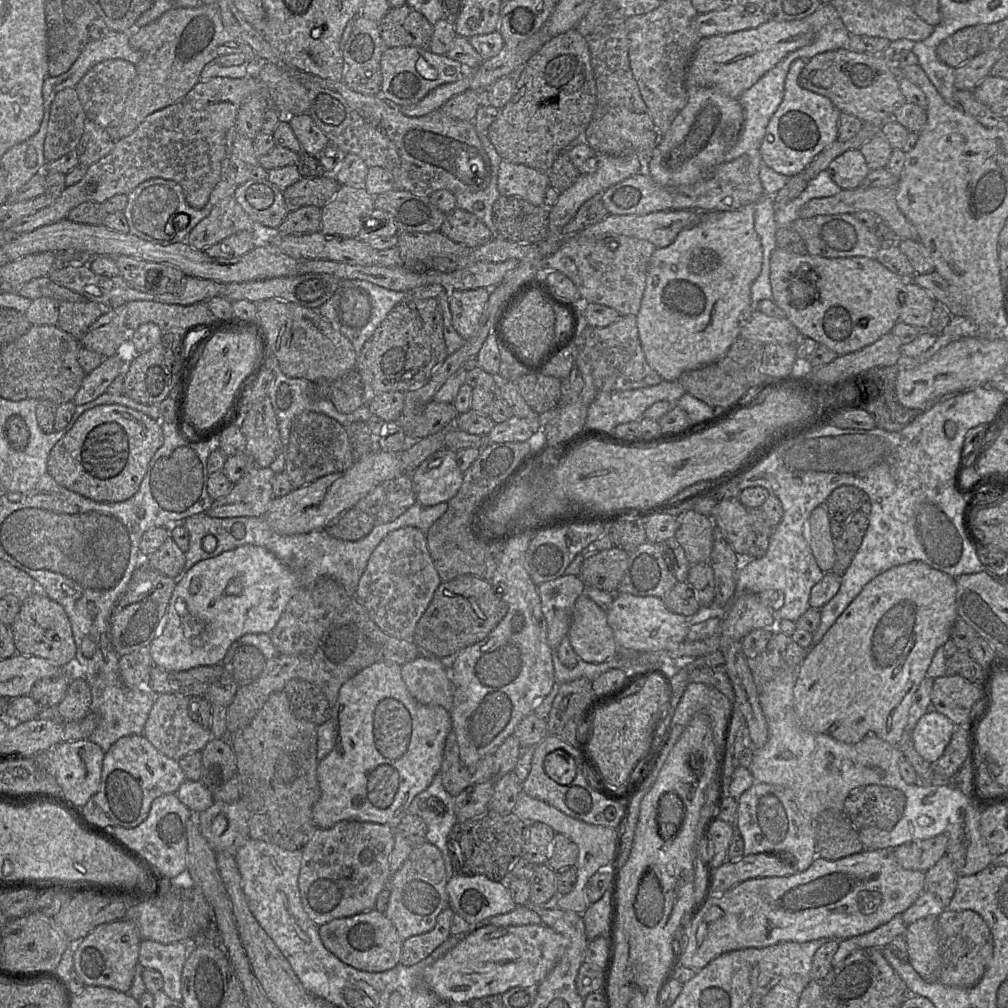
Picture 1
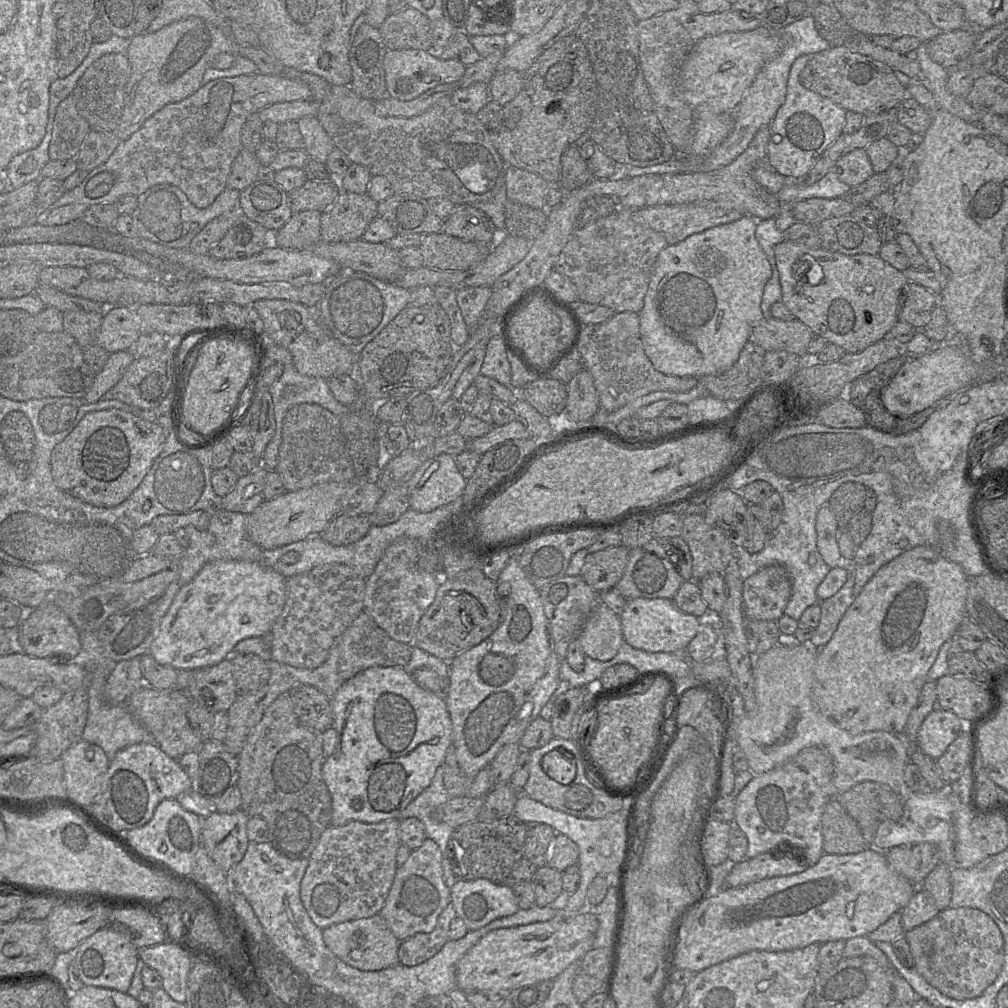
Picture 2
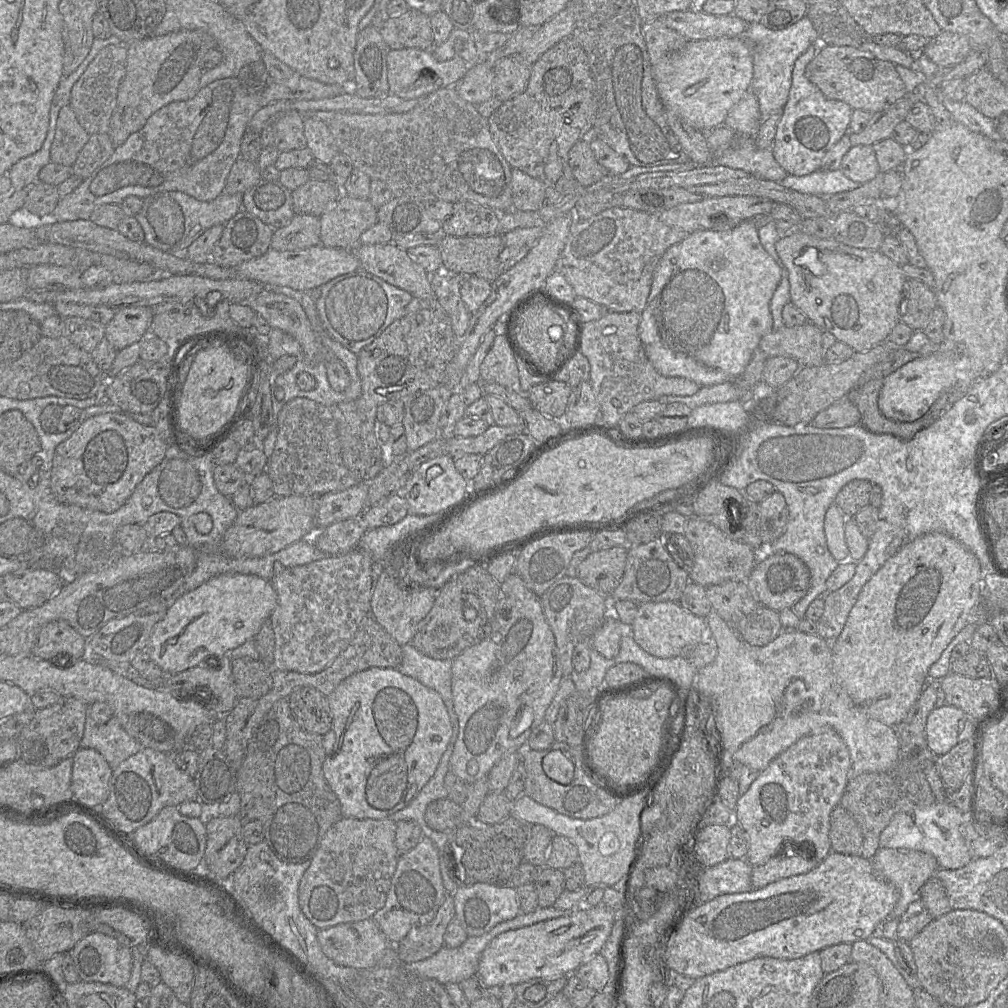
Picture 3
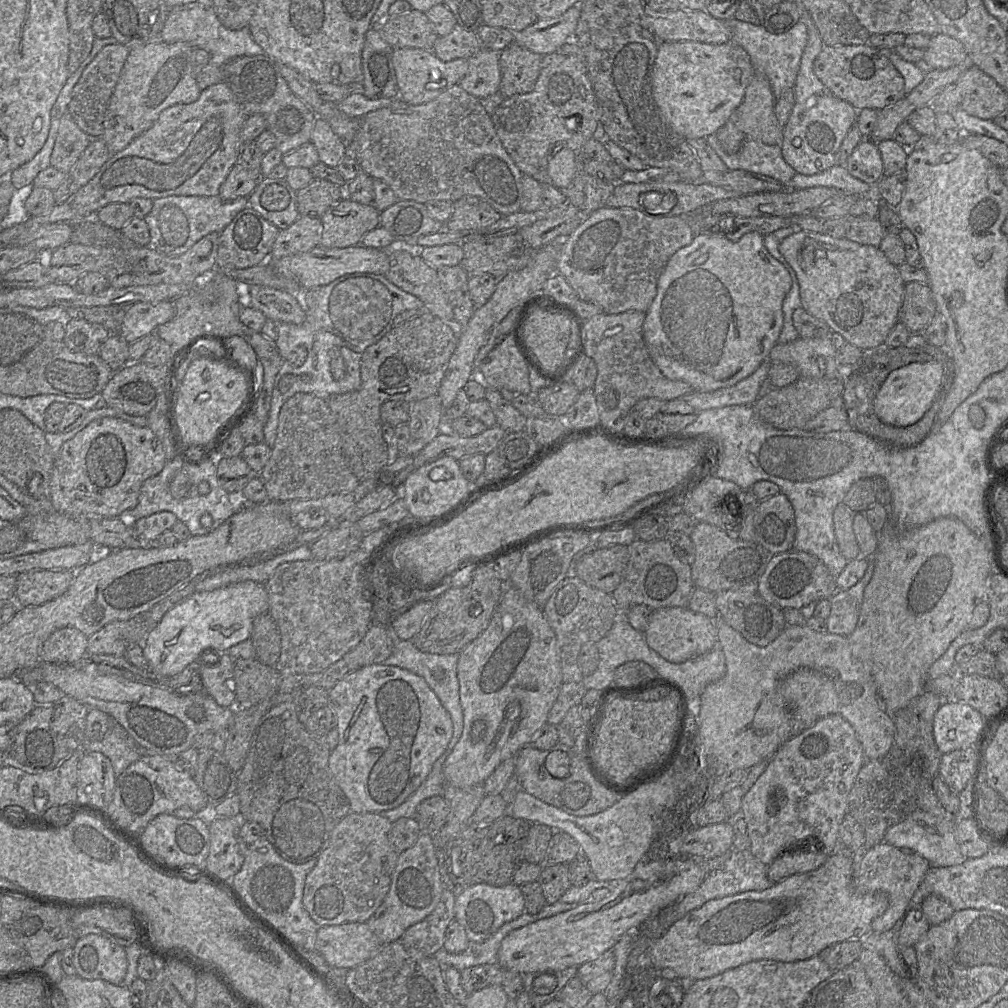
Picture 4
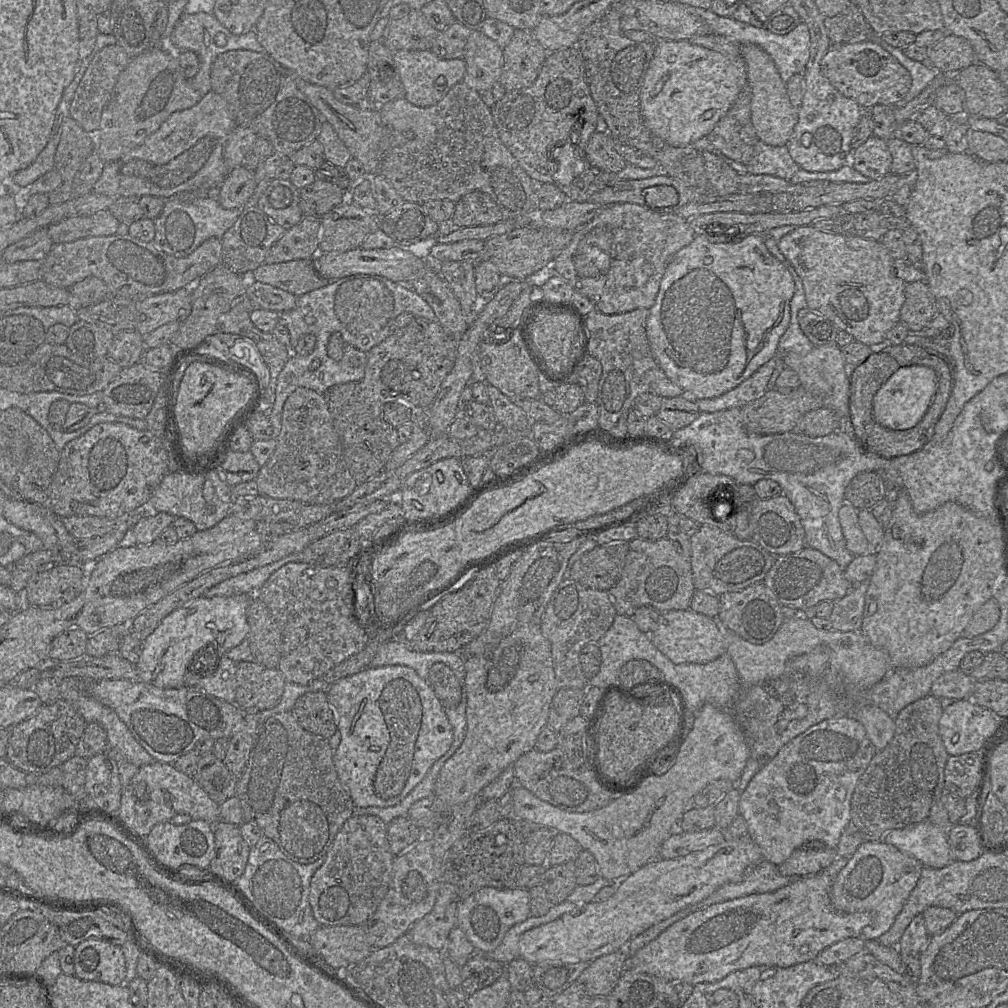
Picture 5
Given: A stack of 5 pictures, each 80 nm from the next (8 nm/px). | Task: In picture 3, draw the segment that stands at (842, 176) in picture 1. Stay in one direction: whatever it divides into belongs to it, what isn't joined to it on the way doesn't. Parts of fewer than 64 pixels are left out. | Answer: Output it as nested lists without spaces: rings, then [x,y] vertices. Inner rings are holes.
[[[852,146],[843,156],[839,170],[860,185],[874,179],[880,171],[873,146]]]

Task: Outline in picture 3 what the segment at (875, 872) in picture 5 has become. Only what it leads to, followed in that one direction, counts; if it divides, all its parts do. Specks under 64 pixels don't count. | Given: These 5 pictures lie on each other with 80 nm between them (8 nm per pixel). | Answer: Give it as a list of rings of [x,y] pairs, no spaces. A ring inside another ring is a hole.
[[[878,848],[871,862],[876,873],[891,883],[899,893],[899,899],[889,917],[897,919],[919,898],[923,885],[939,869],[932,855],[906,848]]]

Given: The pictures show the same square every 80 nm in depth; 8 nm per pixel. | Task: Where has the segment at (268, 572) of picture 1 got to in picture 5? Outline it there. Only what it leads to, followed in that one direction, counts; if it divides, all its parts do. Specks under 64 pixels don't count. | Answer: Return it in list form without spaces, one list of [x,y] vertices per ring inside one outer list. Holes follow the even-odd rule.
[[[200,596],[169,613],[142,643],[136,664],[138,681],[159,688],[179,688],[185,685],[185,674],[191,663],[205,660],[218,665],[220,656],[249,634],[246,612],[251,596]]]

